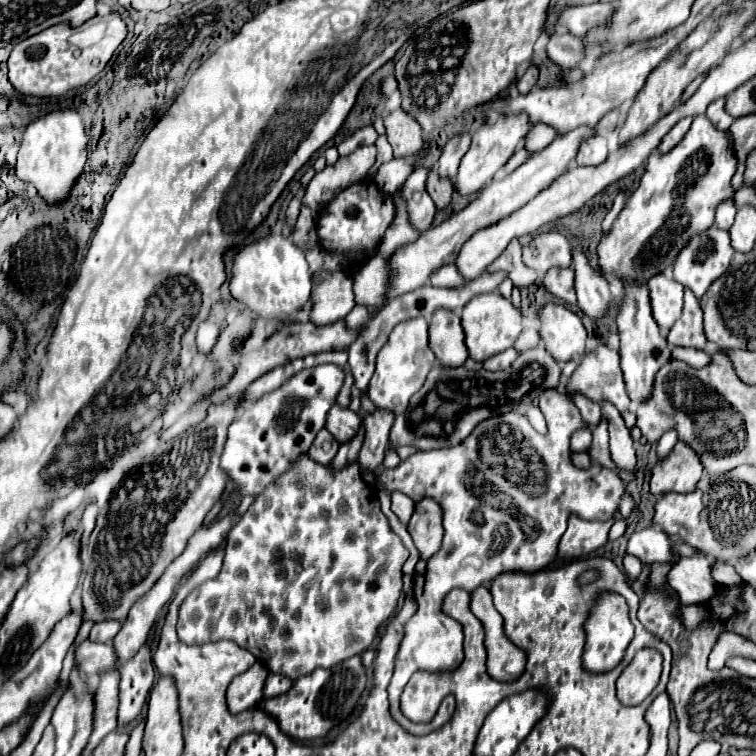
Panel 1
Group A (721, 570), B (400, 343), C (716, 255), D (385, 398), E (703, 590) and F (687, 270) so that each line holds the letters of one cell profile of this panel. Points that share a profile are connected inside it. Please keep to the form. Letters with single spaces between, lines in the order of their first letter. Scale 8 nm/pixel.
A
B D
C F
E

